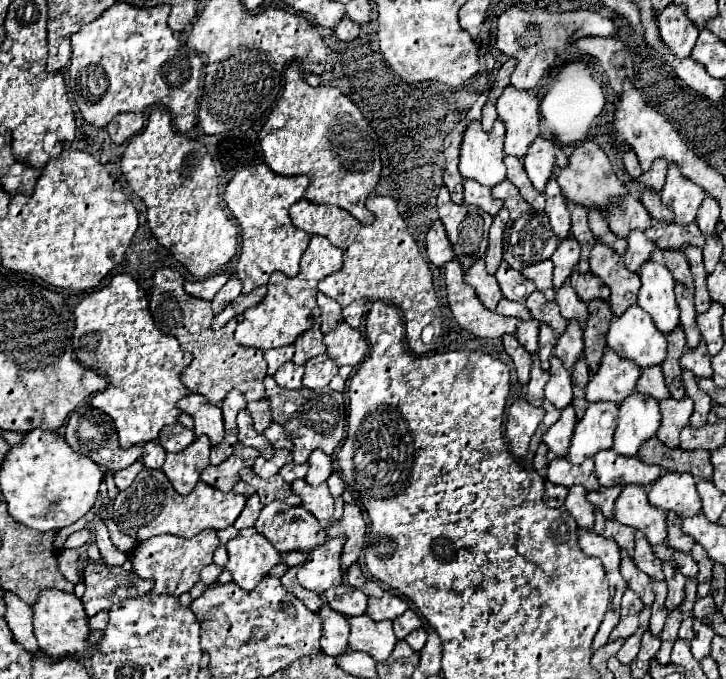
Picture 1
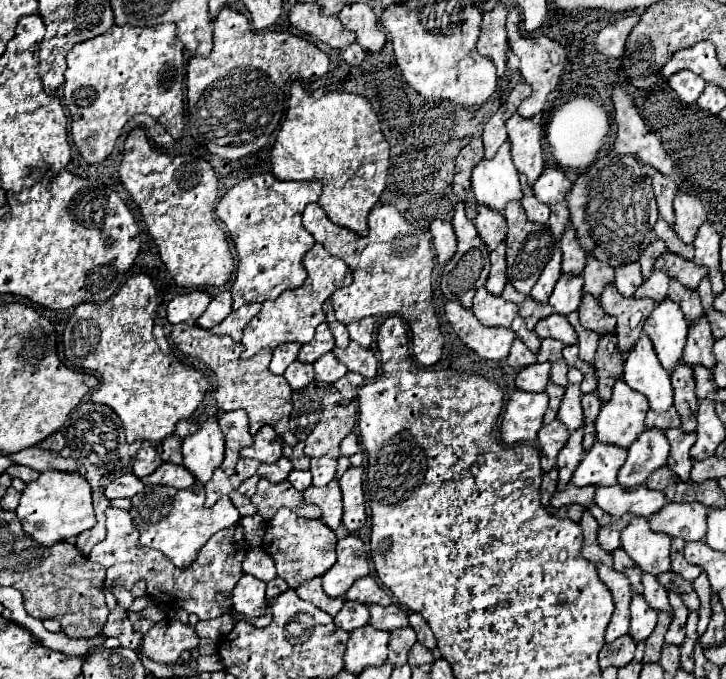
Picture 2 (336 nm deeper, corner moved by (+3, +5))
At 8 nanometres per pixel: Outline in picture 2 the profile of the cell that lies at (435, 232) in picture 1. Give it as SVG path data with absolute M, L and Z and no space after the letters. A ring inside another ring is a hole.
M436 219L430 225L430 233L432 233L438 263L448 263L450 257L456 253L456 245L458 245L454 229L452 229L452 223Z

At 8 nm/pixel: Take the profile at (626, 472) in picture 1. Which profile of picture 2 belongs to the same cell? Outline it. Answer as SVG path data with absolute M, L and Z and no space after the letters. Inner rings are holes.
M646 485L634 487L634 491L622 491L622 487L600 487L596 491L596 505L612 517L632 513L638 517L652 517L666 503L662 491L650 491Z

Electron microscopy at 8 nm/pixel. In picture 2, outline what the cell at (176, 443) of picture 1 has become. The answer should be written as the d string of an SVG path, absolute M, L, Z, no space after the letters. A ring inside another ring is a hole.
M170 435L166 437L156 449L162 457L162 461L170 461L170 463L182 463L182 453L180 453L180 443L182 439L178 435Z

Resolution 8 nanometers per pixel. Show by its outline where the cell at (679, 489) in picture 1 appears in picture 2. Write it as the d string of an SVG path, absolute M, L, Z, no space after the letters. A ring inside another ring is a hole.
M668 503L654 515L650 529L656 533L666 533L670 537L680 537L686 543L704 541L706 537L706 507L702 503Z

